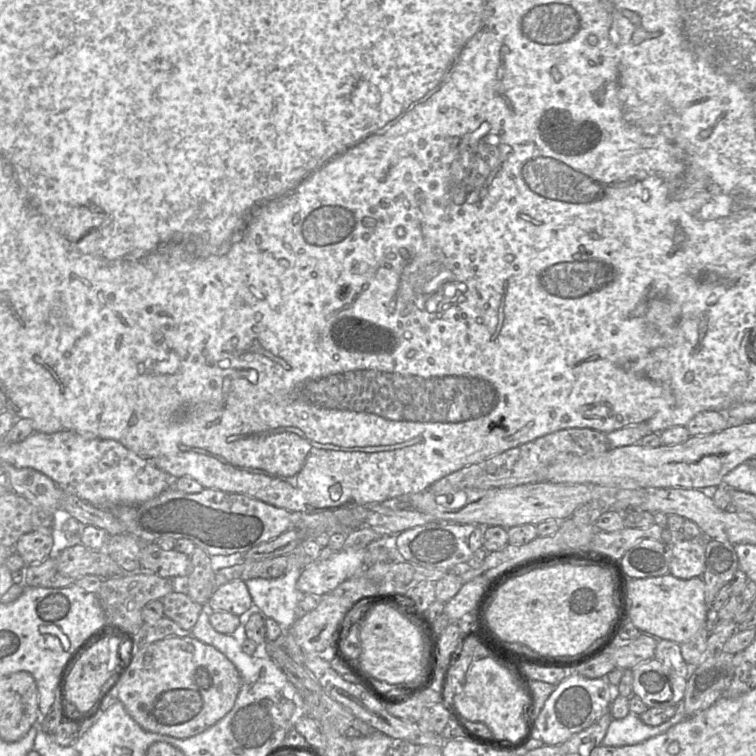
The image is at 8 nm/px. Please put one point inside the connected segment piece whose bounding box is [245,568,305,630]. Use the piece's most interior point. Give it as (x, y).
(278, 598)

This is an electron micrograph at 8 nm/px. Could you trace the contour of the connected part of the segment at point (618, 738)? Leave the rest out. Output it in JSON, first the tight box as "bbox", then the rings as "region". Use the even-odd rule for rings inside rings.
{"bbox":[602,703,686,746],"region":[[[682,703],[677,706],[674,716],[659,726],[646,725],[640,715],[629,713],[622,719],[612,719],[602,741],[604,746],[636,745],[651,737],[666,732],[686,718]]]}

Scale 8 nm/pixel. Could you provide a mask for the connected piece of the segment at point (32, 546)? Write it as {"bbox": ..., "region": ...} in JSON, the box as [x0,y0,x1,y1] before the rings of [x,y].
{"bbox":[15,528,52,566],"region":[[[41,528],[23,535],[15,544],[15,553],[20,555],[26,566],[46,559],[52,551],[52,528]]]}

